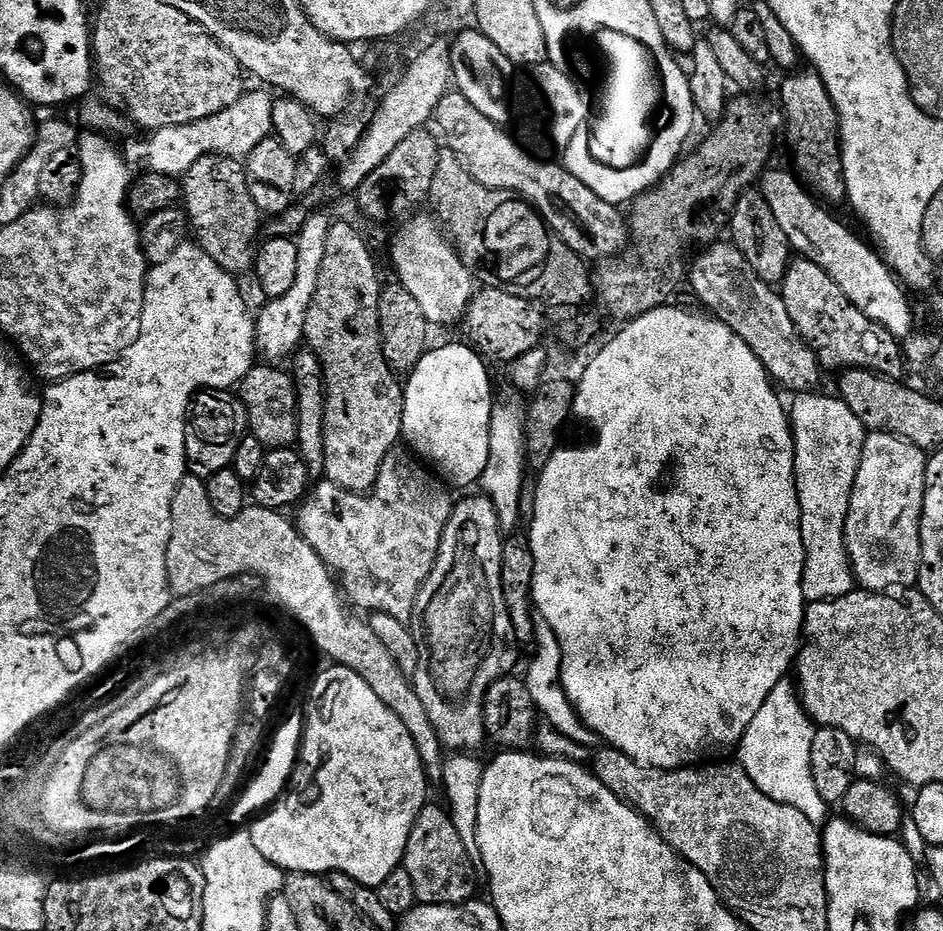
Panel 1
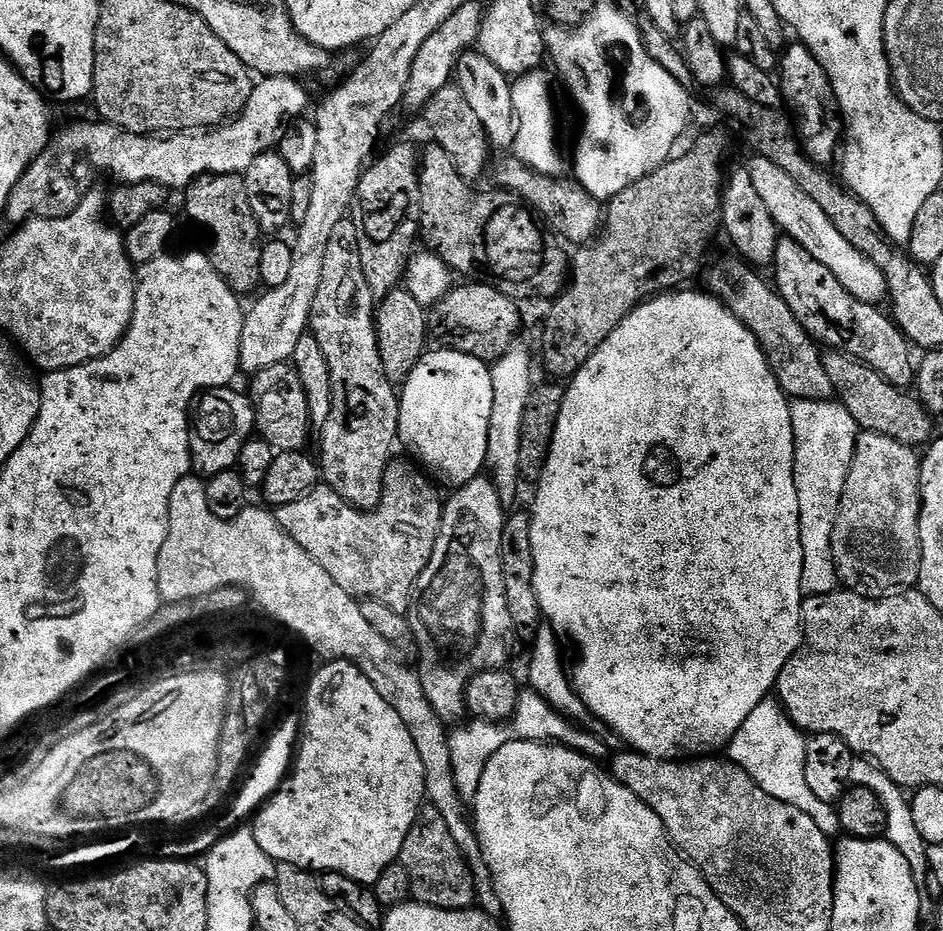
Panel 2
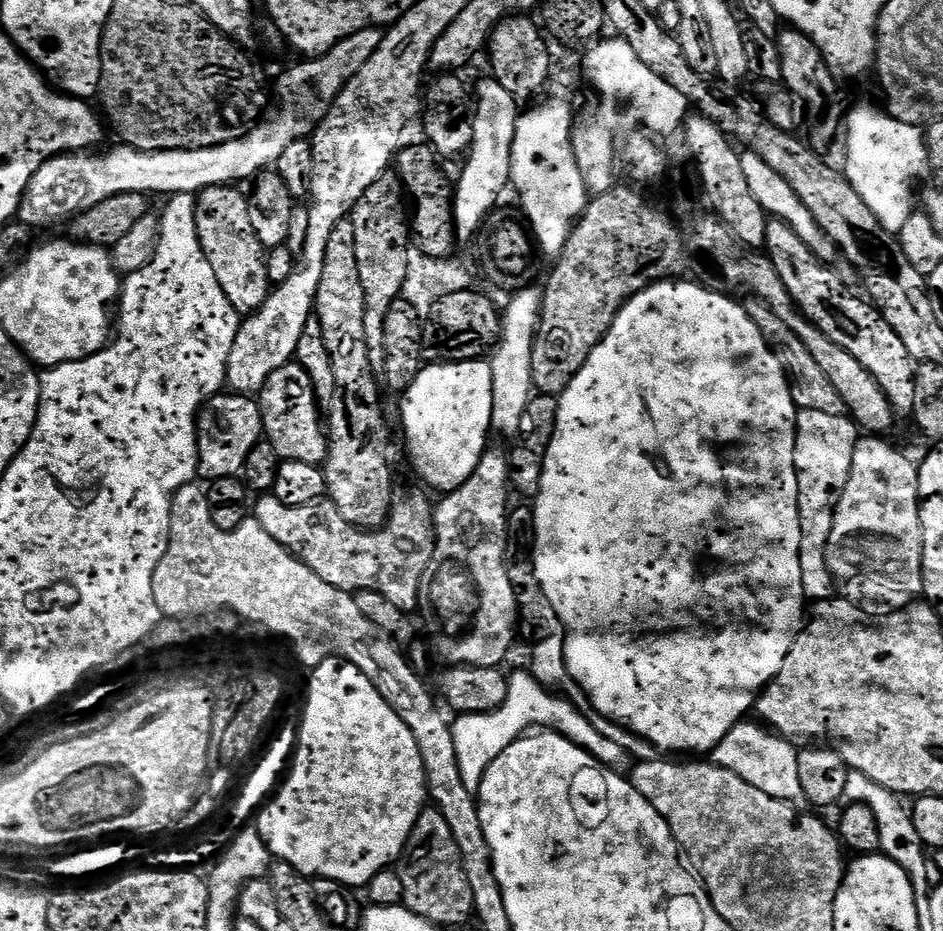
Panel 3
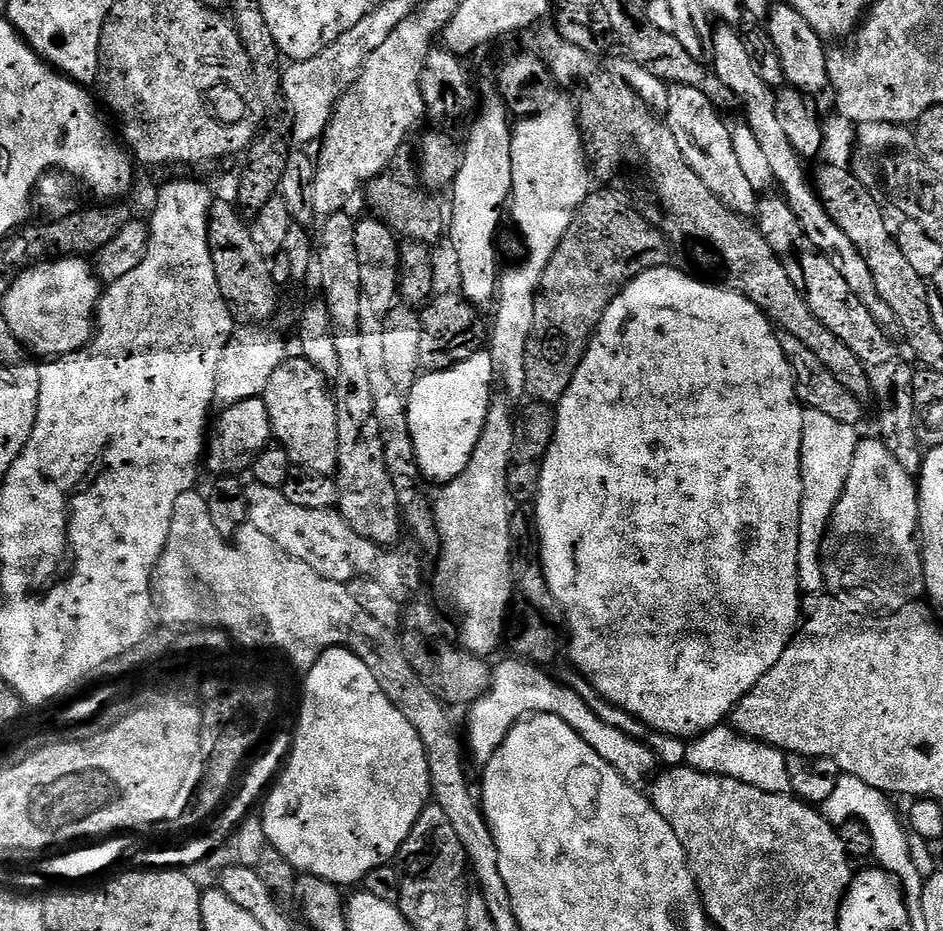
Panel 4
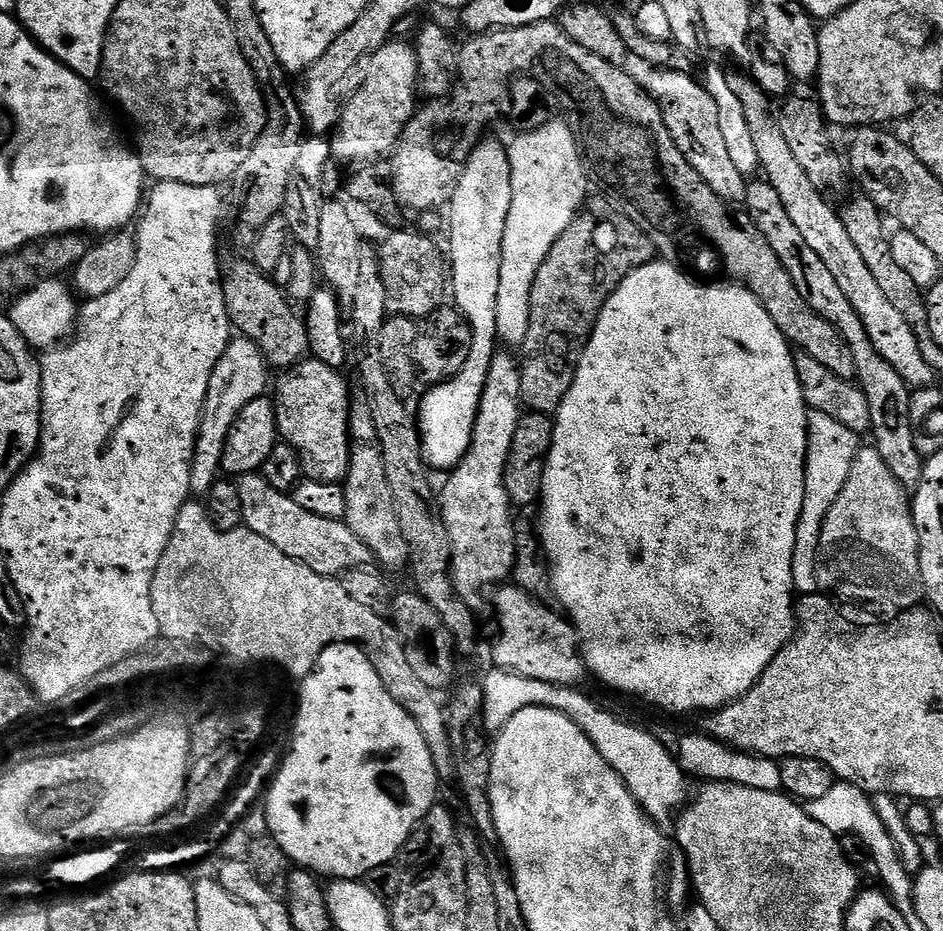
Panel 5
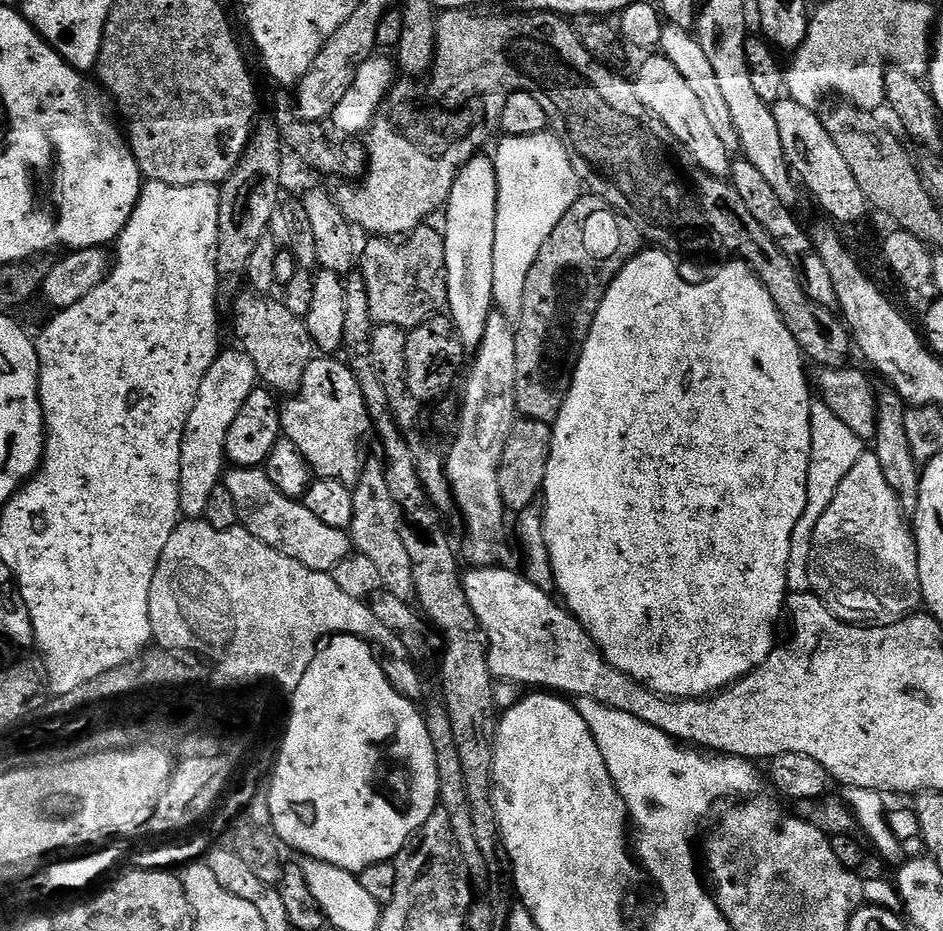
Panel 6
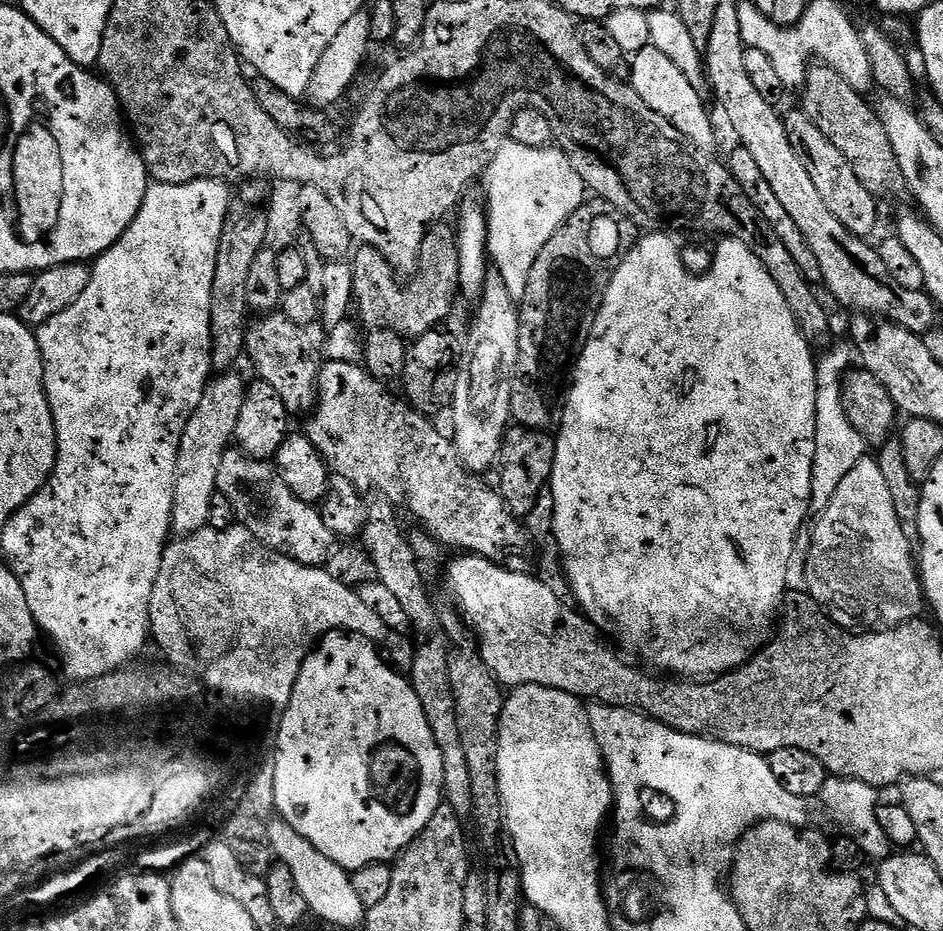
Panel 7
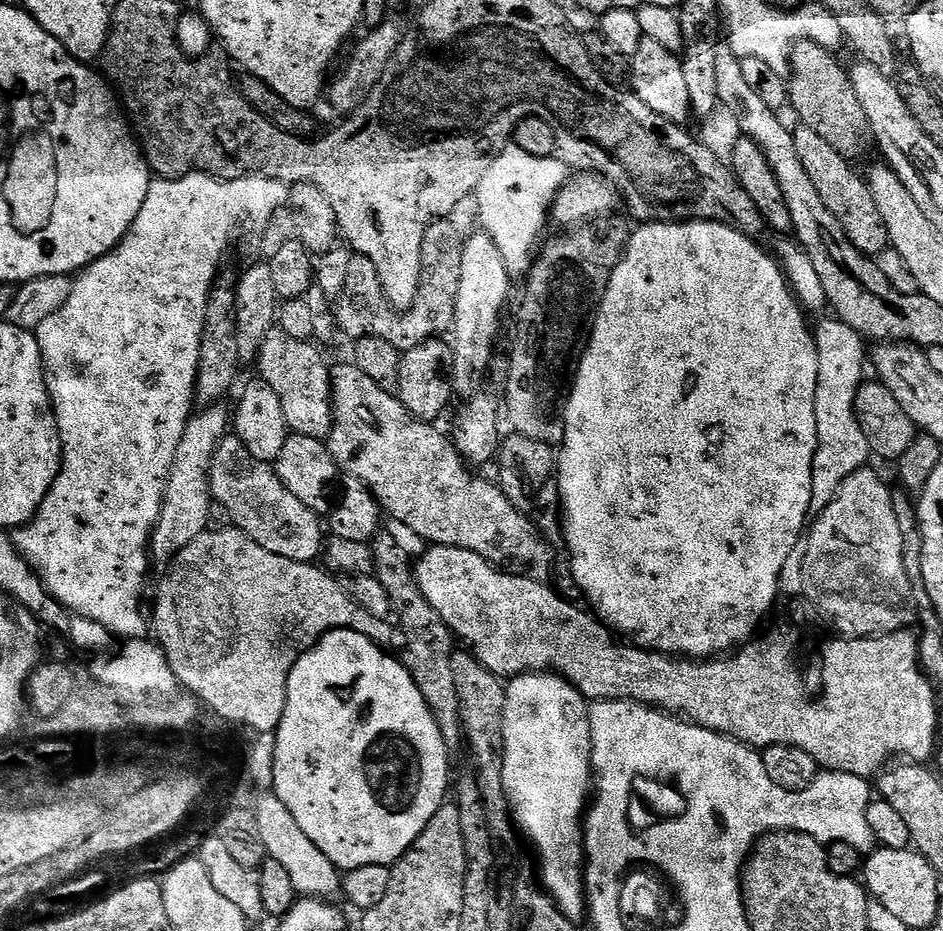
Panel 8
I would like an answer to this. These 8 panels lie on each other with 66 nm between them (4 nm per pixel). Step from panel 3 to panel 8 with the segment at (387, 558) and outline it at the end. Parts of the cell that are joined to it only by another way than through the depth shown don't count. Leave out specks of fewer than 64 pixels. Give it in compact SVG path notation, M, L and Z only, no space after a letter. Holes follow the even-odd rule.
M225 436L214 454L208 477L213 501L226 506L231 523L251 540L258 542L258 546L270 550L270 554L278 554L303 564L311 564L317 559L315 556L321 555L321 517L302 506L302 502L298 502L298 498L294 498L294 494L282 486L275 467L254 458L239 436Z

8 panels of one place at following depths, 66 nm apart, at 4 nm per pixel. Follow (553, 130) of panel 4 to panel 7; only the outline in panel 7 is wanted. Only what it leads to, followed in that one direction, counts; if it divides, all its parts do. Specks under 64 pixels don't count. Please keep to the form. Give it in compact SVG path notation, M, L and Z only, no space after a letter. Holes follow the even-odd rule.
M508 140L490 162L483 184L488 191L488 254L502 282L506 282L510 298L518 302L526 294L530 270L534 270L542 246L585 203L584 179L559 147L518 146L518 142Z

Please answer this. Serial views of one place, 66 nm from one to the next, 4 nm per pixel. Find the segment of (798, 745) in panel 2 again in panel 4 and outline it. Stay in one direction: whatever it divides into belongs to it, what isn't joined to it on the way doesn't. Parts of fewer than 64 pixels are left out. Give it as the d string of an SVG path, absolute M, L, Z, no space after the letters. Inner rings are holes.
M721 726L704 733L699 738L687 741L687 767L698 770L702 774L714 774L734 778L738 782L746 782L758 790L767 792L792 792L792 783L788 773L788 756L780 749L742 736L731 726Z

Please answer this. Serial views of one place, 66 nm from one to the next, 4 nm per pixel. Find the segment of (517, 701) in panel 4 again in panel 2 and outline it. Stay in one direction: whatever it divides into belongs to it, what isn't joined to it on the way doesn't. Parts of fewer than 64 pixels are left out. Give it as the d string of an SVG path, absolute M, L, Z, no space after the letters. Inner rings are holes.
M524 690L520 693L520 707L505 726L500 722L472 722L469 728L457 727L448 737L450 742L450 763L454 766L454 782L458 782L458 794L462 794L465 802L475 801L478 786L490 758L502 750L509 740L534 740L537 742L555 742L566 748L574 748L584 757L592 758L600 752L602 741L585 730L578 723L559 714L545 702L538 693ZM509 727L509 728L508 728ZM460 728L460 729L459 729Z

